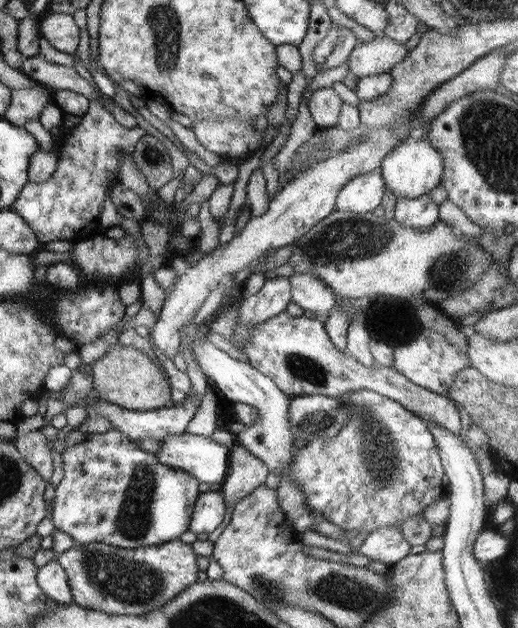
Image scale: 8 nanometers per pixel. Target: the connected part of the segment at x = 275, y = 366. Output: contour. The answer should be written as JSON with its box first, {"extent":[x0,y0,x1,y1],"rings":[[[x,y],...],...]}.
{"extent":[239,312,497,475],"rings":[[[287,312],[269,317],[254,326],[248,336],[248,343],[241,345],[239,350],[247,356],[247,362],[261,374],[268,376],[287,396],[321,395],[337,397],[349,391],[373,389],[375,392],[396,400],[405,405],[425,422],[433,421],[443,428],[461,437],[475,453],[476,461],[480,464],[483,475],[497,470],[489,451],[482,450],[471,444],[466,435],[461,433],[459,410],[453,399],[441,393],[417,386],[406,376],[395,369],[382,364],[366,367],[357,362],[355,357],[341,352],[327,336],[323,319],[311,319],[303,315],[291,316]]]}

